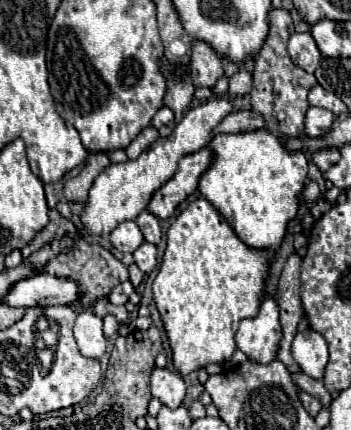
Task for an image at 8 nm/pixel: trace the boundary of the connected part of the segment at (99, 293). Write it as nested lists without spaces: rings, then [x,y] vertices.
[[[76,238],[76,246],[74,246],[72,252],[62,254],[56,260],[48,262],[46,264],[46,272],[54,274],[54,276],[64,276],[64,278],[76,278],[76,280],[80,280],[80,284],[82,284],[82,298],[76,302],[76,306],[80,306],[80,308],[88,308],[94,300],[106,298],[112,292],[112,288],[116,284],[120,284],[120,276],[124,276],[124,280],[128,278],[128,268],[120,260],[116,260],[102,246],[88,244],[82,238]]]

